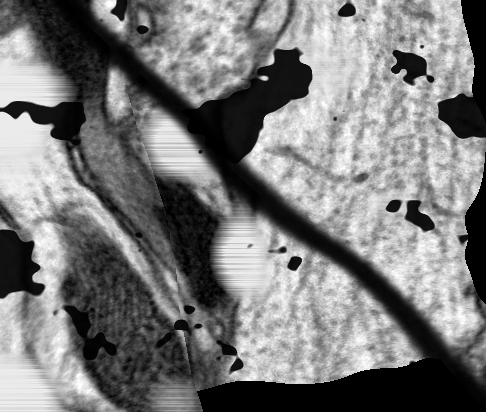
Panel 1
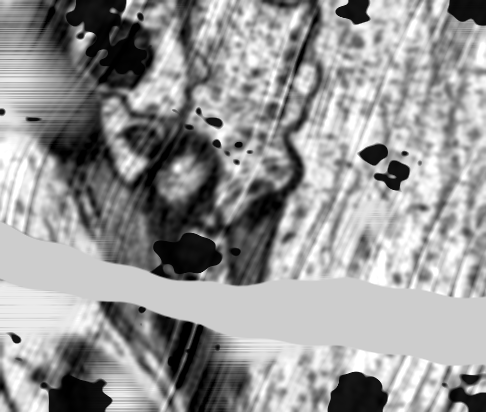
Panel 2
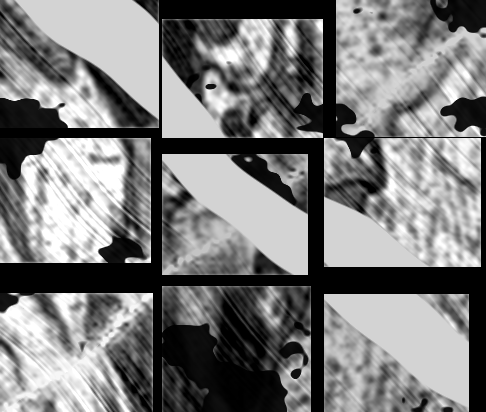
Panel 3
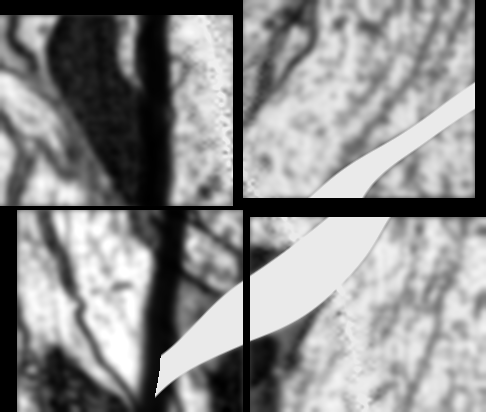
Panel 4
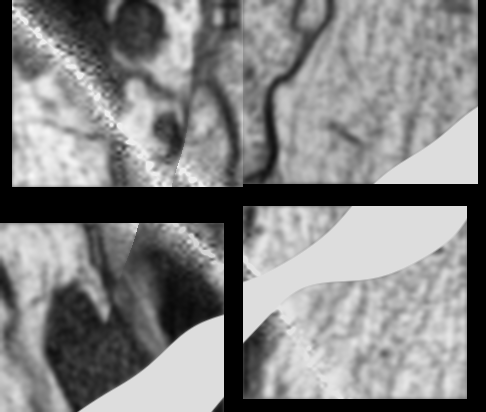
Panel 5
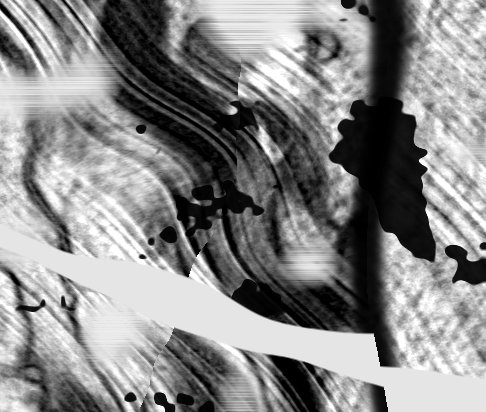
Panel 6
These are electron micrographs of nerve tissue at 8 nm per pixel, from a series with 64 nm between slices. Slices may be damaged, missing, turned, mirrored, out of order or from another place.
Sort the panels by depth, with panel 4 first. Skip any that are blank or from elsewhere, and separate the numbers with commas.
4, 6, 2, 1, 5, 3

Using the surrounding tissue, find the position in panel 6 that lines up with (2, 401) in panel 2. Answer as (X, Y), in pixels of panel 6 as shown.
(79, 354)

